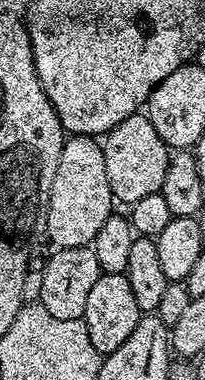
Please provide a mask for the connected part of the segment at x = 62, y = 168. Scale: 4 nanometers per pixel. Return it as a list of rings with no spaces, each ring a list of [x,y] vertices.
[[[68,135],[63,141],[61,158],[57,161],[57,174],[53,174],[53,190],[49,190],[47,226],[45,236],[55,243],[56,249],[86,248],[94,245],[97,230],[105,226],[105,218],[113,215],[113,197],[109,186],[109,174],[105,174],[105,154],[103,145],[93,136]]]

